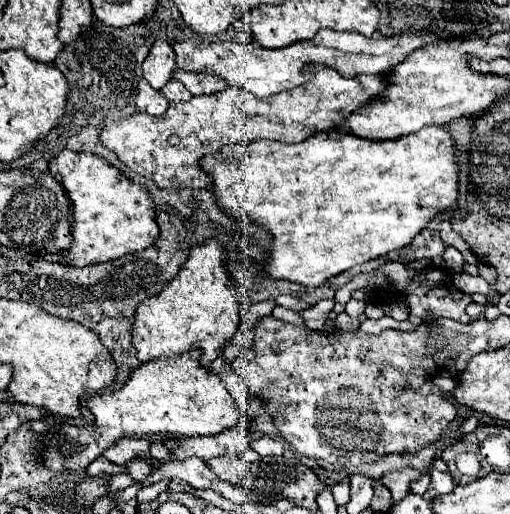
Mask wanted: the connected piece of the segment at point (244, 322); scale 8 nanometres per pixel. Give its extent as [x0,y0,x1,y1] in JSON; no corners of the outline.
[238,299,276,332]

